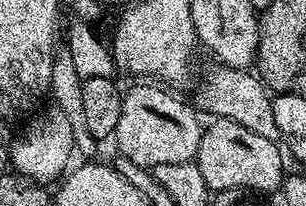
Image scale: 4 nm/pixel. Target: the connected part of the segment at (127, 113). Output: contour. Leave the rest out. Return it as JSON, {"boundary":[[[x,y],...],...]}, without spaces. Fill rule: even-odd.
{"boundary":[[[140,85],[144,86],[132,86],[123,91],[122,116],[118,116],[118,128],[114,135],[119,153],[134,160],[134,164],[149,168],[158,164],[193,161],[202,133],[201,115],[182,99],[167,94],[163,85]]]}

